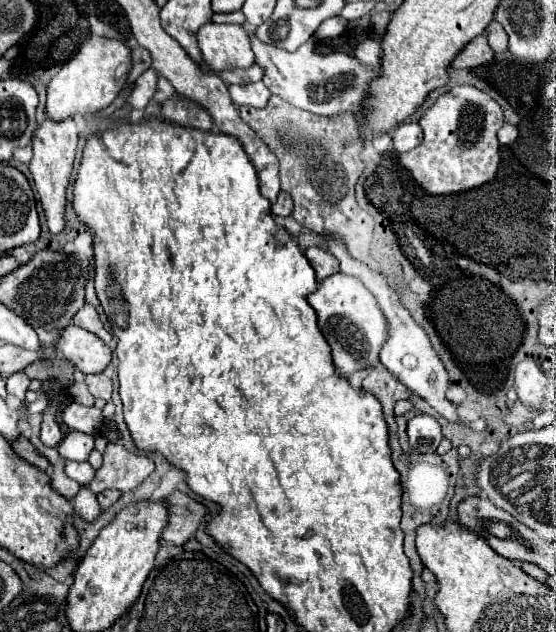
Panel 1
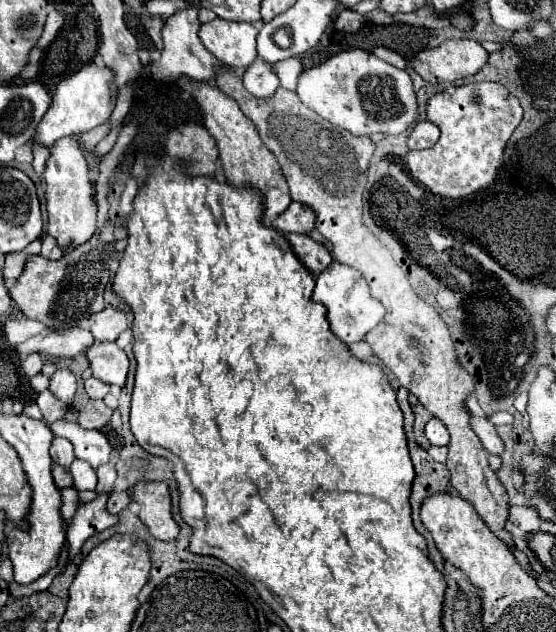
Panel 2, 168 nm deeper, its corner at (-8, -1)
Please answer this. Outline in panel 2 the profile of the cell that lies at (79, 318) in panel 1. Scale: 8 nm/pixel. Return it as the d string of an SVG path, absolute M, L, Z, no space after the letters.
M110 305L104 311L90 315L90 331L96 341L116 341L116 337L126 327L128 327L126 313Z

